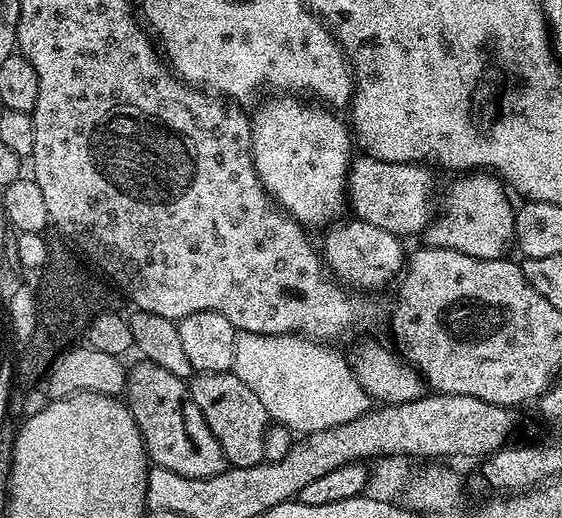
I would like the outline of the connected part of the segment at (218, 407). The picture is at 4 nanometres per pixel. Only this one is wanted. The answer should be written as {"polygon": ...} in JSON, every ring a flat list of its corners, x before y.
{"polygon":[[233,371,195,373,189,388,193,403,201,407,201,415,205,415,205,423,209,423,209,431,217,439,228,466,240,469,263,464,269,418,261,399,257,399]]}

